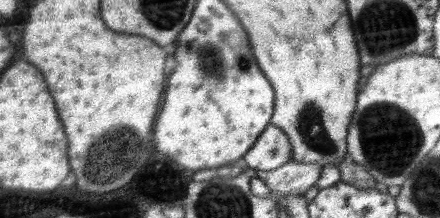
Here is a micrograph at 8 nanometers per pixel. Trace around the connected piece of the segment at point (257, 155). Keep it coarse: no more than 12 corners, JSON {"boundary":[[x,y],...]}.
{"boundary":[[269,126],[242,160],[274,170],[292,158],[281,128]]}

